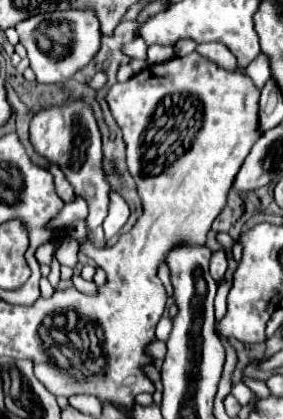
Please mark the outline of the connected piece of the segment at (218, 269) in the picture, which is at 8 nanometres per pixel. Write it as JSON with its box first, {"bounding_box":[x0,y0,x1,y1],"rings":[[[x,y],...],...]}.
{"bounding_box":[210,250,226,280],"rings":[[[214,250],[212,252],[212,258],[210,258],[210,276],[214,278],[214,280],[220,280],[222,276],[224,276],[224,272],[226,272],[226,254],[222,252],[222,250]]]}

